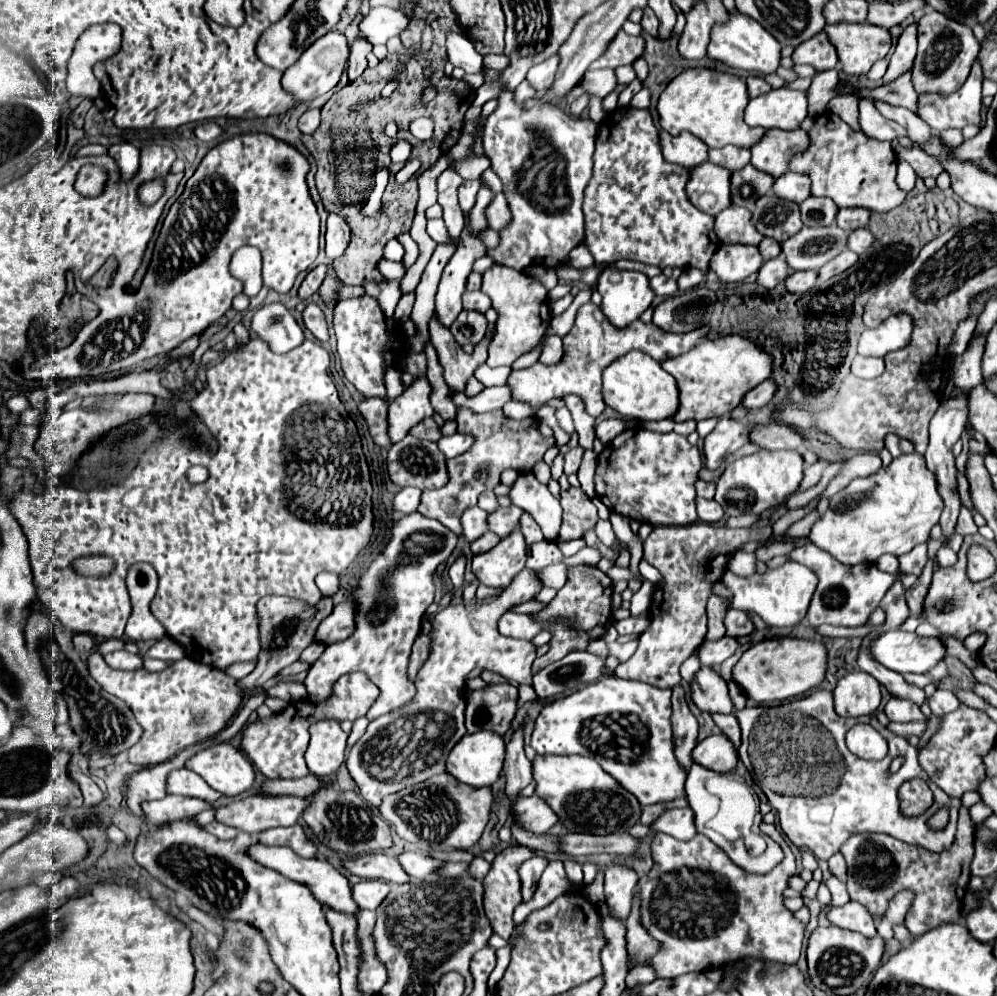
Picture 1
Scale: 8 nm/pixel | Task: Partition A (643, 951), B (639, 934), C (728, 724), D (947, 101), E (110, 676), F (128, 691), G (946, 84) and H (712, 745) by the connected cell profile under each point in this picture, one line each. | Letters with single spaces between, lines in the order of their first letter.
A B
C
D
E F
G
H

